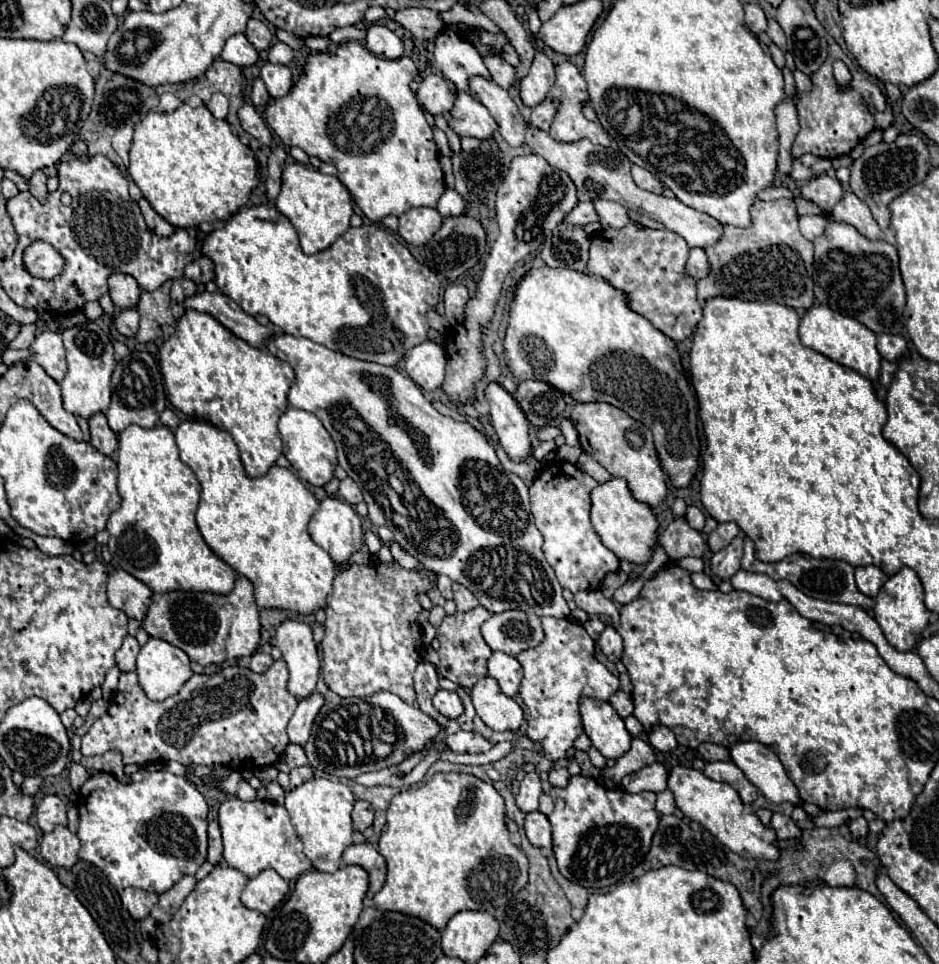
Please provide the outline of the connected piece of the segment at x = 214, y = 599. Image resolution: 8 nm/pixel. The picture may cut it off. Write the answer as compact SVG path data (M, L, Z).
M238 576L230 594L210 592L166 592L152 594L142 628L152 638L162 638L168 644L184 650L190 660L208 666L224 660L252 656L260 640L260 620L254 600L254 586L248 578Z

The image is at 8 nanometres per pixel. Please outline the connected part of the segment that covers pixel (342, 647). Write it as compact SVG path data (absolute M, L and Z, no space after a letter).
M396 560L390 564L350 564L334 576L334 592L328 596L326 608L326 634L322 638L322 676L326 686L340 698L366 698L380 690L400 696L406 704L414 704L414 670L422 660L422 636L418 626L418 614L422 610L418 594L426 594L434 588L436 574L424 564L414 570L402 568Z

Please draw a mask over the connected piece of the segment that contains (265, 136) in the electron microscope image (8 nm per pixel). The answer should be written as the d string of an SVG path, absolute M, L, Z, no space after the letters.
M244 102L238 110L238 120L242 124L242 128L252 134L254 138L258 138L260 142L264 144L270 144L272 142L272 136L270 136L270 130L268 126L264 124L264 120L260 118L260 114L254 110L254 106L250 102Z

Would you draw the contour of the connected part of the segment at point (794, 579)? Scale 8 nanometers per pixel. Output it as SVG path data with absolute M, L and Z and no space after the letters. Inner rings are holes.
M750 538L744 540L744 558L742 558L742 570L746 572L762 572L772 580L788 580L792 582L798 590L802 590L806 596L810 598L818 598L818 600L826 600L826 602L842 602L842 604L854 604L860 606L864 610L874 606L874 600L870 596L864 596L856 584L854 584L854 566L850 566L848 562L842 560L816 560L812 556L806 554L794 554L788 556L780 562L774 564L766 564L754 558L754 544Z

